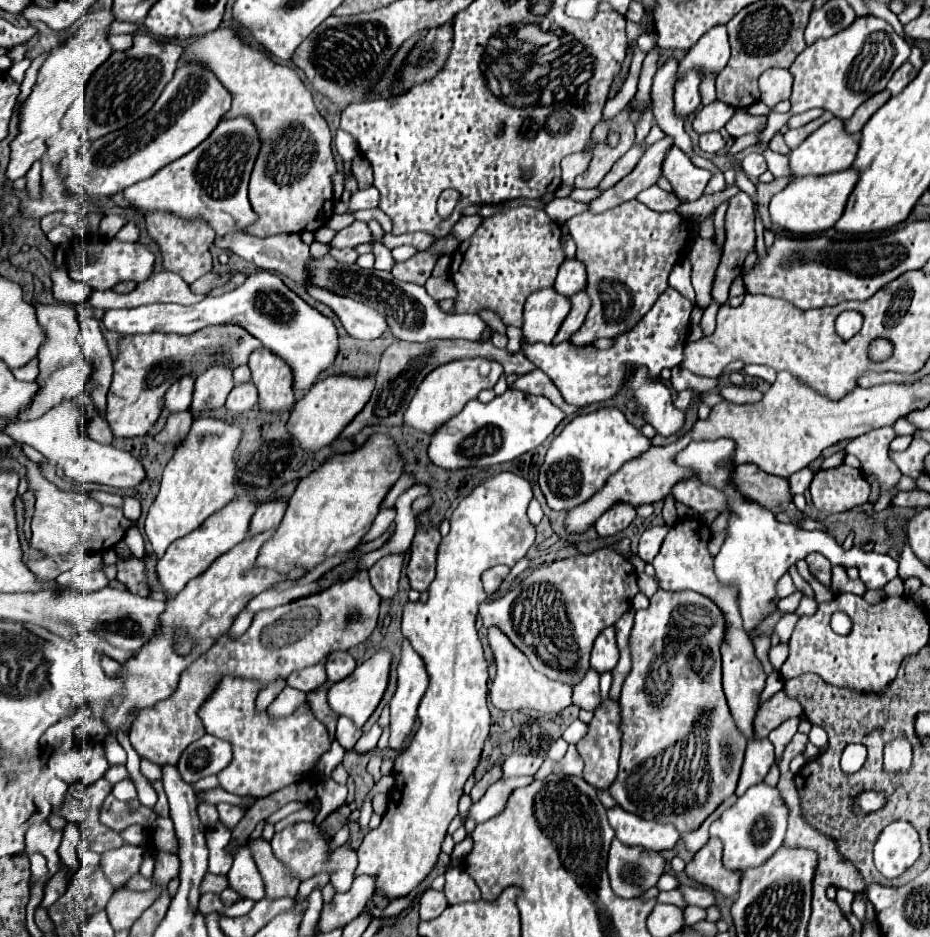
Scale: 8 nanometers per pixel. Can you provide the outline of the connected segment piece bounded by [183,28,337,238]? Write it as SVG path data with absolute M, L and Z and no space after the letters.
M219 28L203 38L197 38L191 46L187 46L187 50L183 54L183 62L205 66L211 74L215 74L215 78L233 96L231 110L221 120L245 116L255 126L255 130L261 138L261 150L255 160L255 166L251 172L251 182L249 182L249 202L251 202L253 210L259 214L259 220L253 226L249 226L247 234L265 238L265 236L283 234L283 232L305 232L305 230L315 232L315 230L319 230L333 212L331 176L337 172L337 166L335 166L335 158L331 152L329 126L327 126L325 118L317 112L311 92L305 88L305 84L301 82L297 72L273 62L265 54L243 44L237 38L237 32L229 30L229 28Z

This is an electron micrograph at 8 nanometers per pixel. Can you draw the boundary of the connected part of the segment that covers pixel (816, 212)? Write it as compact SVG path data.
M843 170L839 174L827 174L821 178L799 178L791 180L785 190L775 194L769 204L771 222L791 234L817 234L829 230L843 214L849 190L853 190L857 176L853 170Z

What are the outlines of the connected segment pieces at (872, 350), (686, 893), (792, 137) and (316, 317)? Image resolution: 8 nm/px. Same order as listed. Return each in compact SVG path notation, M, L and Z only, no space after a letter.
M875 338L869 346L869 358L873 362L883 362L893 354L893 344L887 338Z
M679 884L679 890L681 890L687 904L695 904L695 906L701 906L701 908L715 904L715 896L705 888L693 888L693 886Z
M825 112L821 118L817 118L817 120L813 120L813 122L809 122L809 124L805 124L805 126L801 126L801 128L795 128L795 130L789 130L787 134L785 134L785 144L789 146L789 148L797 148L811 132L815 132L819 126L823 126L825 122L829 122L829 120L833 120L835 116L833 114L829 114L829 112Z
M273 272L251 274L241 286L231 292L225 292L217 298L203 298L197 304L149 304L129 310L107 310L103 324L107 330L119 334L145 334L145 332L175 332L191 334L201 326L217 322L237 322L245 326L249 334L261 340L261 344L271 350L275 356L283 358L293 372L293 390L307 392L319 376L335 362L339 350L339 336L333 320L323 316L319 310L309 306L293 290L289 290L283 280Z

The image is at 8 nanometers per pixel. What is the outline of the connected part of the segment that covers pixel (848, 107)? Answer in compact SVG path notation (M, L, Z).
M857 16L855 22L841 34L835 34L831 38L819 38L817 42L807 46L789 68L793 70L790 111L785 114L769 114L767 128L760 134L759 142L735 157L741 162L751 152L763 153L768 148L768 142L781 129L782 122L799 112L811 108L825 108L841 120L849 118L867 98L885 90L893 72L903 62L907 62L909 52L911 50L907 42L899 34L895 34L893 26L877 16Z

